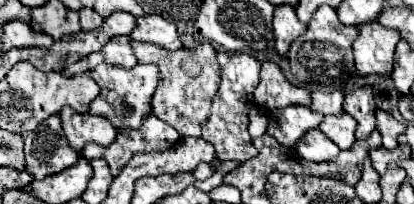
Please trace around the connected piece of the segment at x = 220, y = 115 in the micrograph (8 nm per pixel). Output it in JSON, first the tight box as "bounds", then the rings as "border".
{"bounds":[202,53,260,161],"border":[[[218,53],[218,63],[220,63],[220,87],[218,93],[212,99],[212,113],[210,119],[202,125],[202,139],[212,143],[216,149],[216,159],[220,161],[248,161],[258,155],[258,149],[252,145],[252,139],[248,133],[248,114],[252,107],[252,91],[256,89],[260,81],[260,61],[254,59],[248,53]]]}

